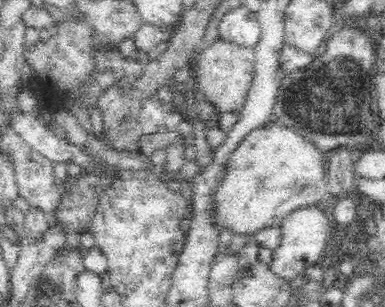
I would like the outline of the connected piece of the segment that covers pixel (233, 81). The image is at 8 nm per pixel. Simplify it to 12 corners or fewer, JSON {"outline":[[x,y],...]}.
{"outline":[[220,37],[194,61],[195,87],[222,112],[244,108],[253,48]]}

